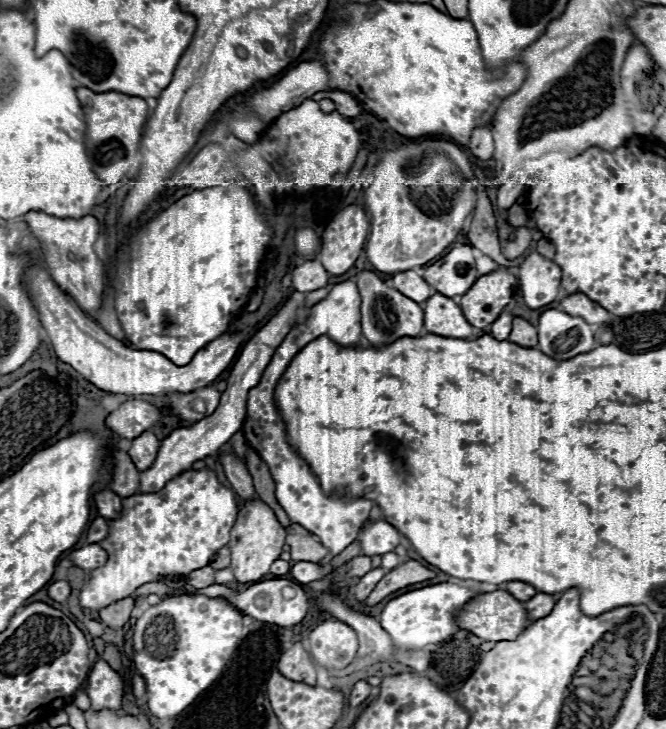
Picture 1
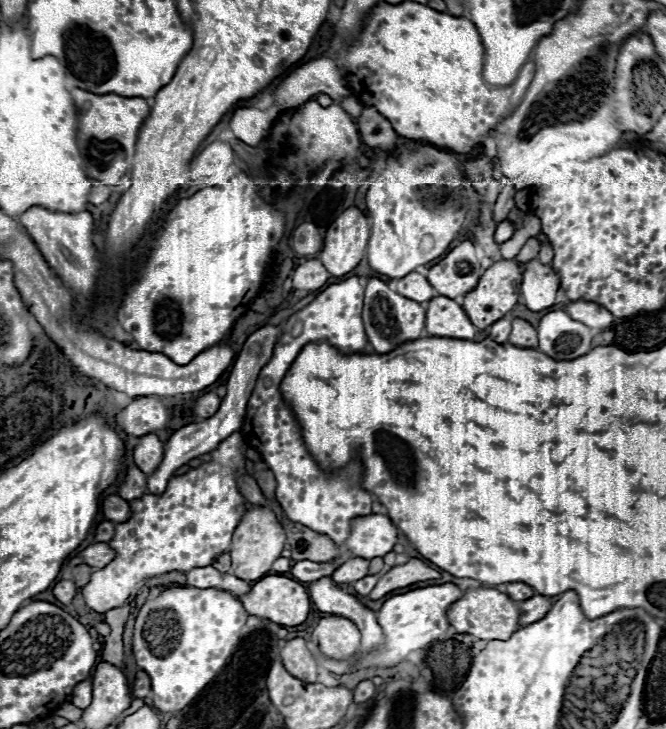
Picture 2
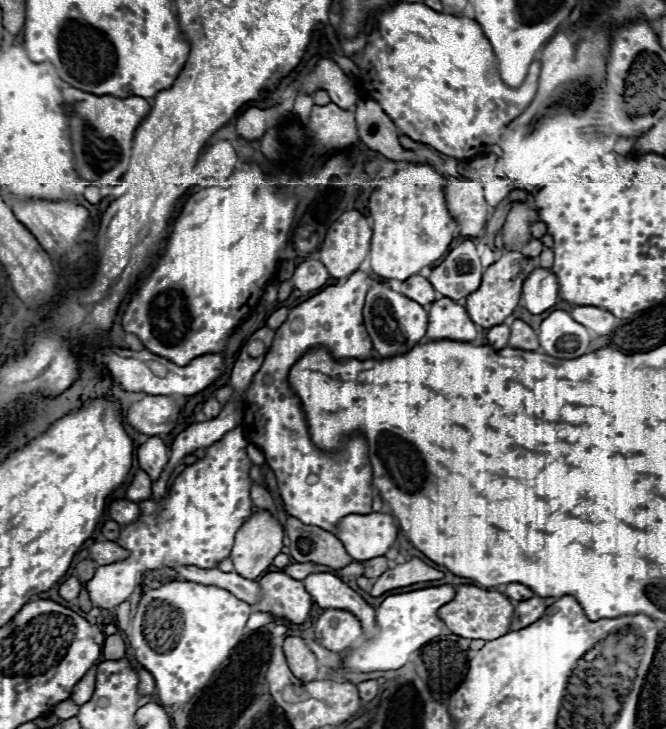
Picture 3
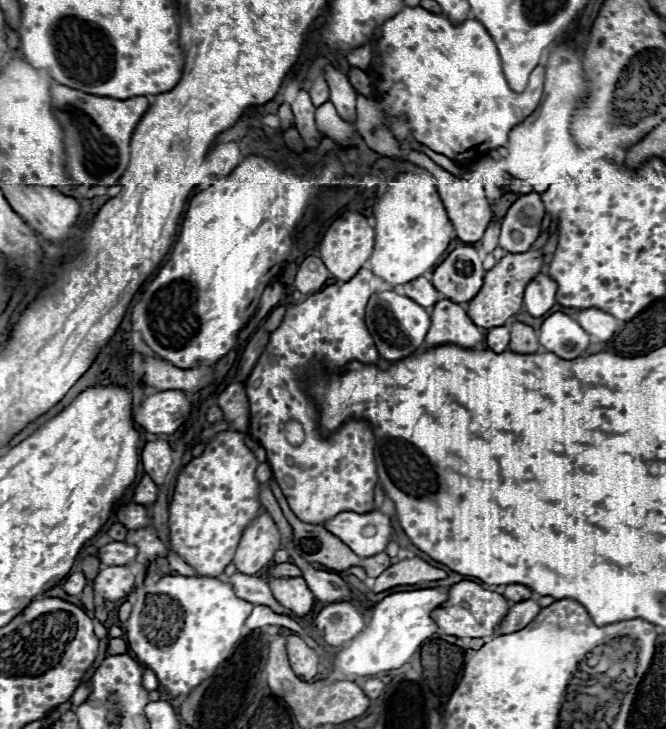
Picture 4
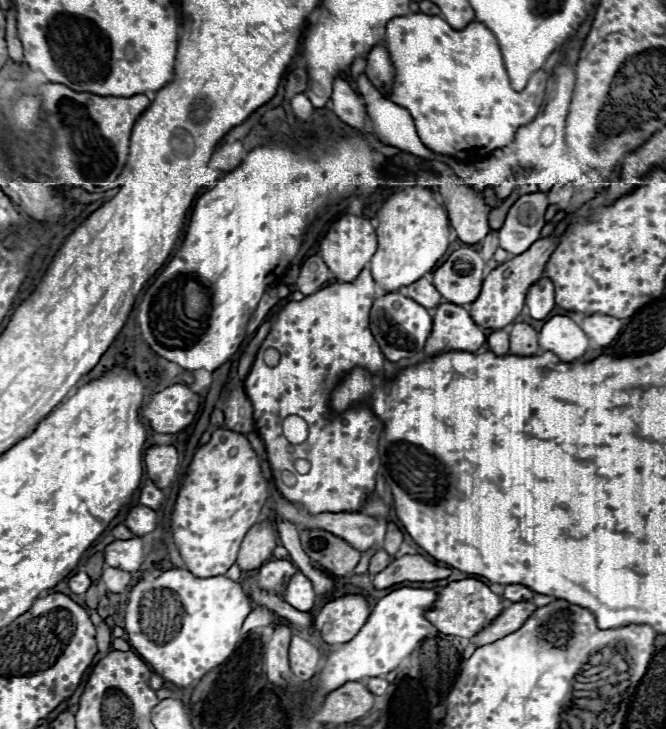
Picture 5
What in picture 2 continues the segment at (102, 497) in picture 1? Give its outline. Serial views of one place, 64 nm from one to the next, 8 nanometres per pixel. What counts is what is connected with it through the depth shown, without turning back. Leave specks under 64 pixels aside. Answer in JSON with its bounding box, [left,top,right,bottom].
[100,494,130,522]

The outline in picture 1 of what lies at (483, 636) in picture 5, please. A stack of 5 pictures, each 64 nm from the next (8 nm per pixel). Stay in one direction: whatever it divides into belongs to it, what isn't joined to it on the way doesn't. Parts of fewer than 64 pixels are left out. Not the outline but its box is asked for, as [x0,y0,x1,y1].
[524,594,556,620]

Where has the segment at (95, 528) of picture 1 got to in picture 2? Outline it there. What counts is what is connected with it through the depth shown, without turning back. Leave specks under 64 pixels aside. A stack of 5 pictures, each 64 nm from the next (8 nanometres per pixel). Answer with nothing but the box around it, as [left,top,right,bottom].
[94,520,114,542]

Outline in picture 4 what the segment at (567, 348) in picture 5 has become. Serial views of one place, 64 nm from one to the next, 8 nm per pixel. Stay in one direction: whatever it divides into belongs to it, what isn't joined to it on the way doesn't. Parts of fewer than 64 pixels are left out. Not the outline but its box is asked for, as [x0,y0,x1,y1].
[540,312,590,360]

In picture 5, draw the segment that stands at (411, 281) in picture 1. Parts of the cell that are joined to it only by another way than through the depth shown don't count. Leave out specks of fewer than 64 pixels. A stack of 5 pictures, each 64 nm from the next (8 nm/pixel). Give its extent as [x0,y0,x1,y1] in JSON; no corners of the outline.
[402,278,442,308]

